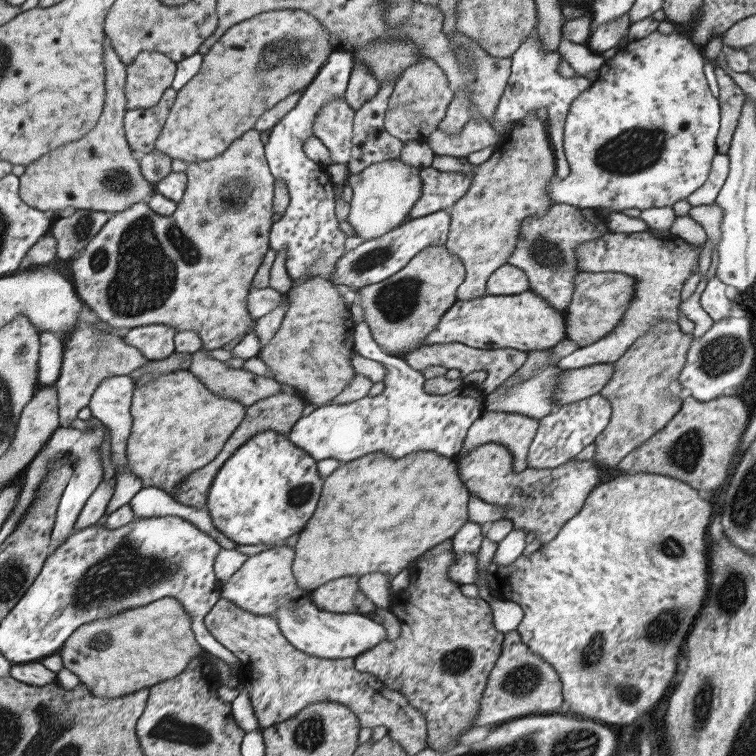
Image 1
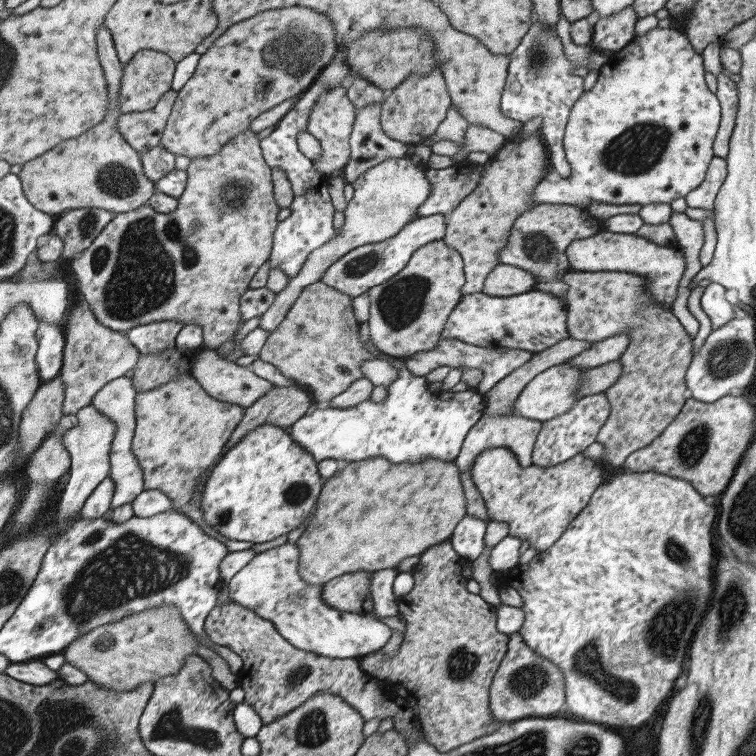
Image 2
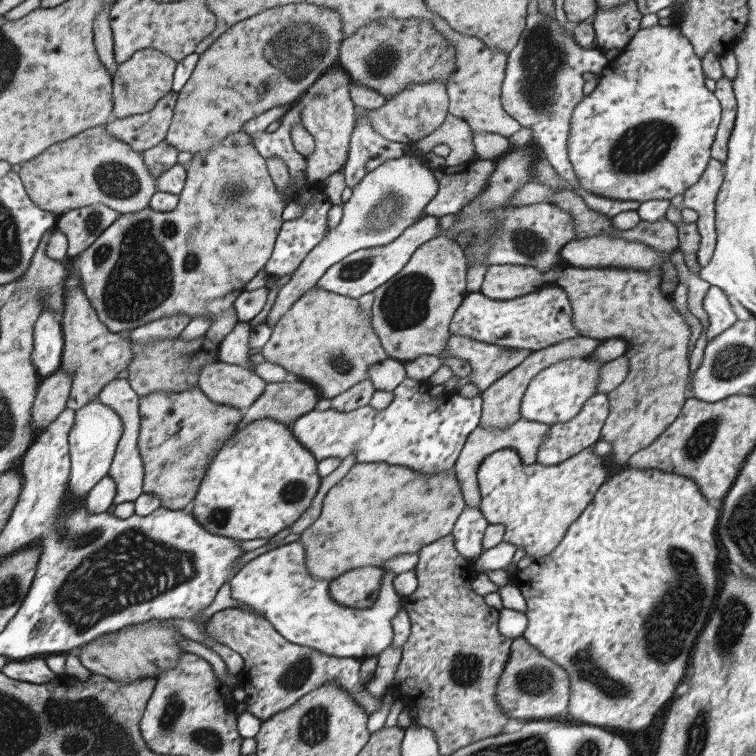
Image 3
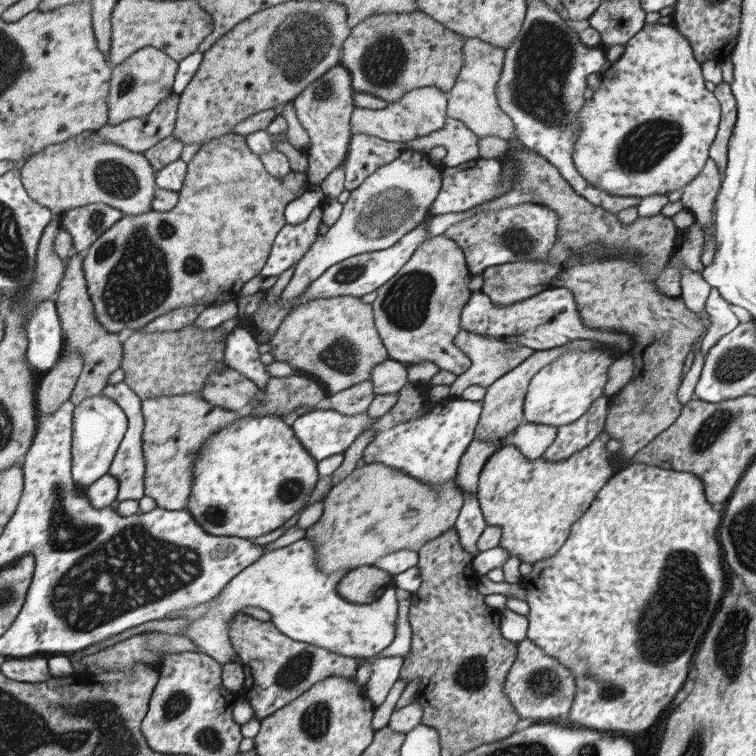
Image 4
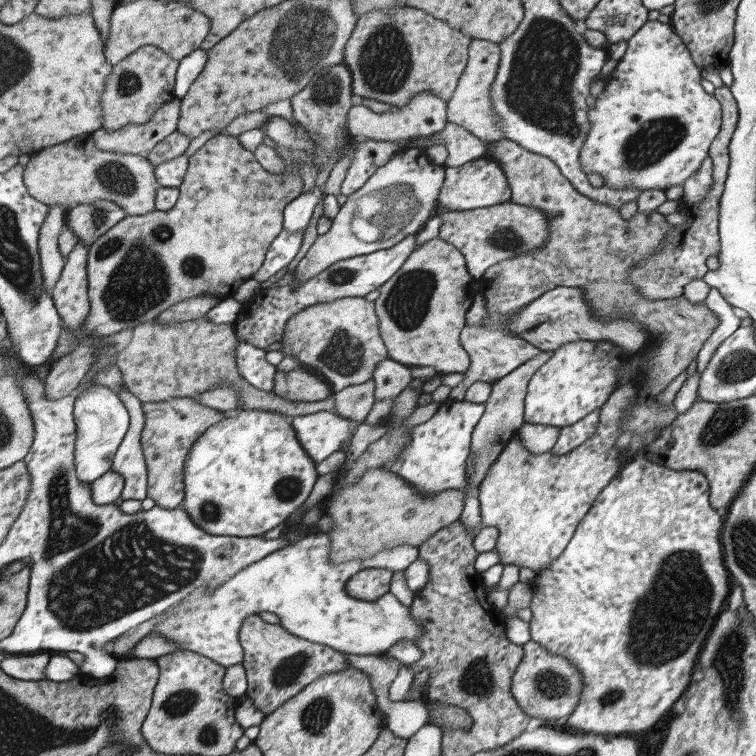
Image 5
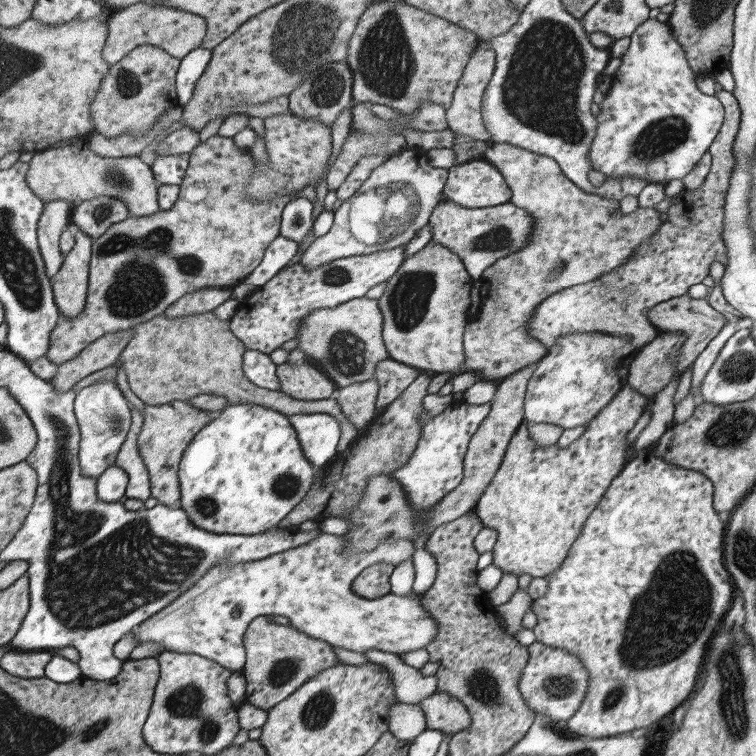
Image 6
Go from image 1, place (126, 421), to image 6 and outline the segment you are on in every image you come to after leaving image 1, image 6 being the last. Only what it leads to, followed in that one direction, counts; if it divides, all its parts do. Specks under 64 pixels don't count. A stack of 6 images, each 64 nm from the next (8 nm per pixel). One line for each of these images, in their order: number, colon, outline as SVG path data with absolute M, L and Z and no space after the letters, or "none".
2: M123 376L123 378L109 380L91 400L91 406L115 424L115 436L111 440L111 450L109 450L109 464L111 464L109 478L115 484L111 510L125 506L125 504L131 504L135 500L135 496L139 496L143 492L143 472L141 472L141 468L139 468L139 464L137 464L137 460L131 452L131 440L135 436L135 410L133 410L135 394L137 394L137 390L133 388L131 378Z
3: M125 378L121 380L111 380L99 394L97 394L97 400L105 406L109 406L121 420L121 438L117 442L117 448L115 448L115 456L113 456L113 462L111 462L111 468L109 468L109 478L115 482L115 498L113 498L113 506L119 506L119 504L125 504L125 502L135 502L141 494L143 494L143 462L141 462L141 456L139 456L139 450L137 450L137 436L139 436L139 396L137 392L129 386L129 382Z
4: M119 382L119 384L109 384L103 388L101 392L103 396L111 398L125 414L127 418L127 432L115 452L115 458L109 466L109 474L119 482L119 492L117 492L117 498L115 502L139 502L143 496L145 496L145 460L143 460L143 450L141 450L141 432L143 432L143 414L141 414L141 398L125 384L125 382Z
5: M119 388L117 398L123 402L125 410L129 412L129 430L115 452L111 472L123 478L123 490L119 500L141 502L143 498L147 498L147 464L141 448L145 414L137 396L133 396L127 388Z
6: M129 406L129 408L131 408L131 428L127 432L125 442L119 448L115 466L119 466L127 474L127 488L125 488L123 498L145 502L147 498L151 498L149 472L147 472L147 466L143 464L143 458L139 456L139 448L137 448L137 438L139 438L141 426L143 426L143 414L137 412L133 406Z

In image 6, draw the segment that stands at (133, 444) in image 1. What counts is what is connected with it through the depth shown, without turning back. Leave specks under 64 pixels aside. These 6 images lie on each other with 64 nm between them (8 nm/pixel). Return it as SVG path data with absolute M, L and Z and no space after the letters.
M171 400L169 404L161 406L145 406L143 408L143 426L137 438L139 456L143 458L143 464L149 472L149 486L151 486L151 498L159 502L159 506L175 508L179 504L179 460L185 452L185 448L191 444L193 436L203 430L211 420L215 418L213 412L199 410L191 406L185 400Z

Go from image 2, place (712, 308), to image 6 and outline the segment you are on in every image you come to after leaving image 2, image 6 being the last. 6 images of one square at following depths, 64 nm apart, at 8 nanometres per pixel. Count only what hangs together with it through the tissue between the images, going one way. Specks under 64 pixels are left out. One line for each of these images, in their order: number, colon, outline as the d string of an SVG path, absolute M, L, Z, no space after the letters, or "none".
3: M711 286L703 298L703 310L709 320L707 328L707 342L717 338L723 330L729 330L733 322L737 322L735 314L731 312L731 306L727 302L727 294L721 292L719 288Z
4: M717 290L709 292L709 296L705 300L705 312L709 314L709 318L707 318L709 328L707 328L707 334L699 340L699 350L703 354L703 360L705 360L707 352L711 350L711 346L715 346L721 336L729 334L739 324L735 314L729 310L729 302Z
5: M711 288L703 304L717 316L719 322L715 324L715 330L711 332L711 336L703 342L703 348L699 350L697 360L693 362L695 372L699 372L699 376L701 376L701 372L705 370L705 366L707 366L707 362L711 360L713 352L717 350L717 346L723 344L723 342L727 340L727 336L731 336L731 334L739 328L739 324L741 324L739 318L733 316L733 312L731 312L731 304L721 296L721 292L717 292L717 290Z
6: M711 288L711 294L709 294L709 298L707 298L707 302L711 304L711 308L715 308L717 312L721 312L723 316L725 316L725 326L717 332L717 336L705 346L705 350L697 356L697 360L693 362L693 370L691 370L691 394L695 396L695 406L699 406L703 400L699 398L701 396L701 380L705 378L705 374L709 372L709 368L713 366L713 362L715 362L715 358L717 358L717 354L719 354L719 350L723 348L723 344L737 332L735 330L735 324L737 324L737 318L733 316L733 314L729 314L729 312L725 312L725 306L727 306L727 300L723 298L723 294L721 294L721 288Z

